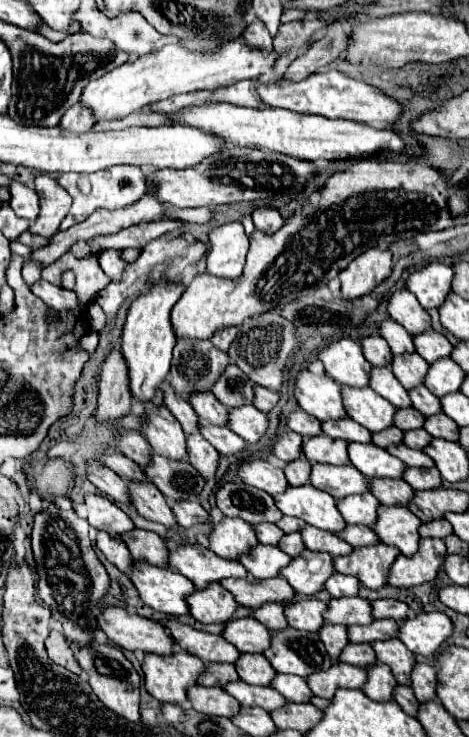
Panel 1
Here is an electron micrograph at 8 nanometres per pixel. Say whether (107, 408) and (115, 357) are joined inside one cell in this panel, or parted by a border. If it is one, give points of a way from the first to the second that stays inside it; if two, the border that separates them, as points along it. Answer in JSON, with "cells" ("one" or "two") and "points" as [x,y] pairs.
{"cells":"one","points":[[107,402]]}

